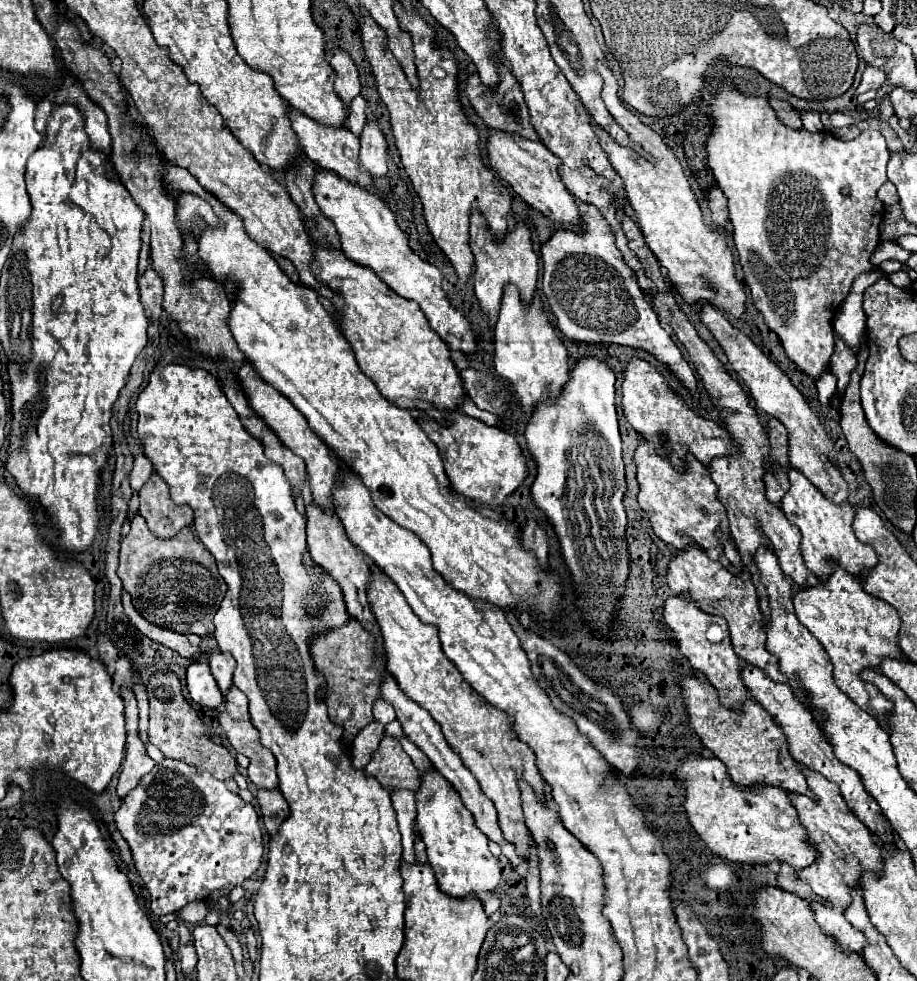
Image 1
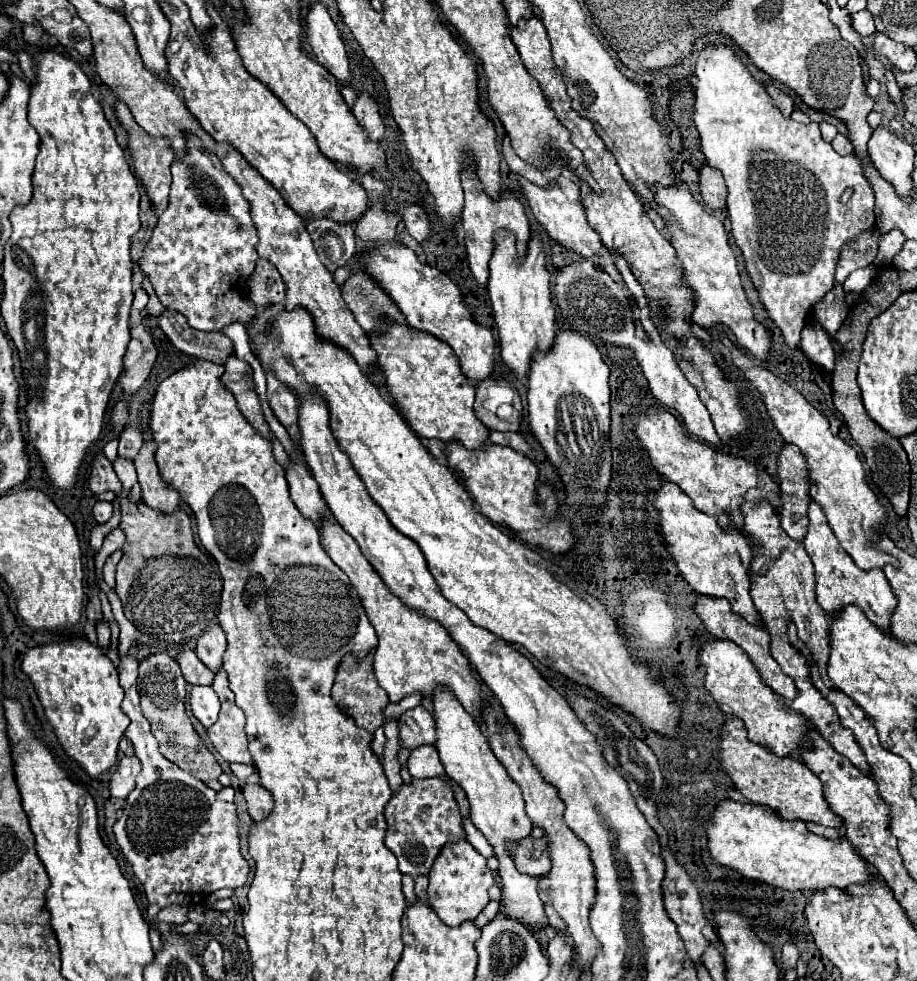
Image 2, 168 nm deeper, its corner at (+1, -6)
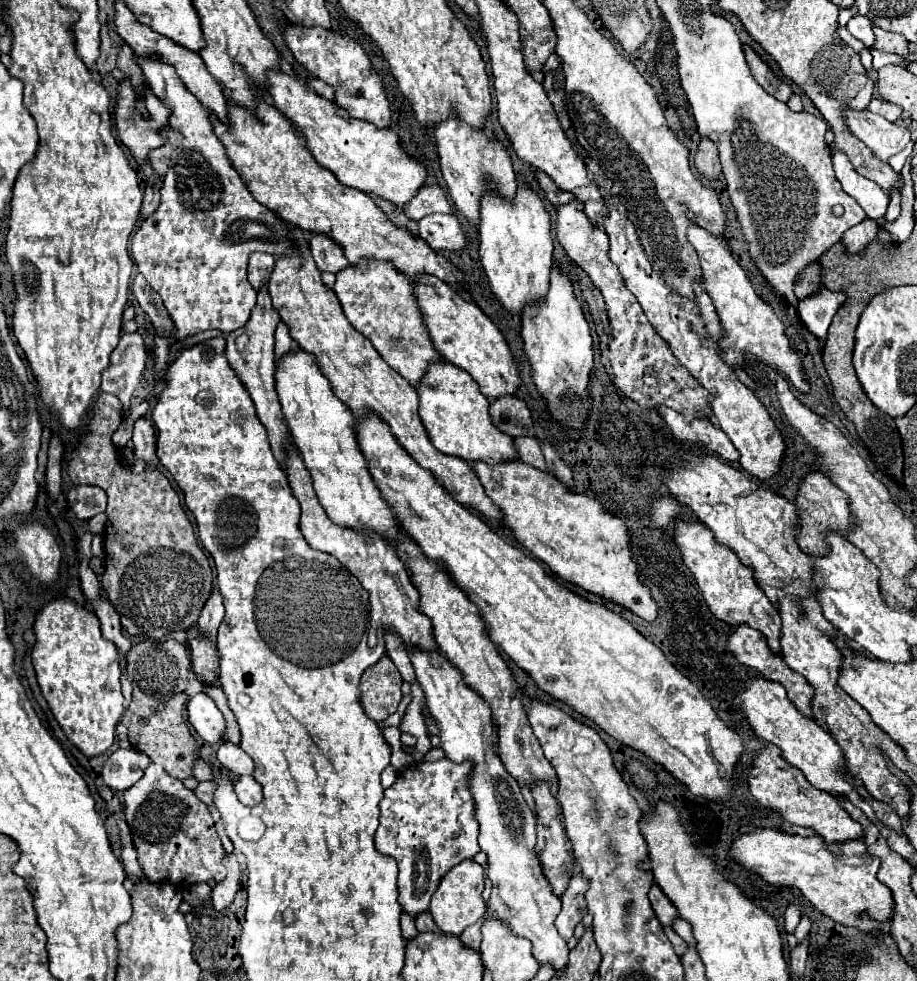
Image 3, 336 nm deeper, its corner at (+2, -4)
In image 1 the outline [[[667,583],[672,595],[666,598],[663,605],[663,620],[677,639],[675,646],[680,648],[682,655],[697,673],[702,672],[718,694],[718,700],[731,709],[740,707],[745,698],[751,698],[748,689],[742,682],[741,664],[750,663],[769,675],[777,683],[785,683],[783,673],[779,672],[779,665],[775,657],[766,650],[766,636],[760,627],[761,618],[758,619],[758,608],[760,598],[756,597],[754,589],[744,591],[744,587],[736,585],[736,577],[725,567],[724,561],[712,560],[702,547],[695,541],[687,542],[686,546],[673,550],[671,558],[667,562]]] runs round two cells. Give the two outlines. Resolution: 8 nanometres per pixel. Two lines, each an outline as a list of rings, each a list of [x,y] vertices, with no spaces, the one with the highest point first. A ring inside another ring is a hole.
[[[695,541],[687,542],[683,548],[674,549],[671,558],[668,559],[667,583],[674,595],[689,594],[691,599],[699,604],[700,609],[726,620],[731,645],[739,660],[762,669],[777,683],[785,683],[775,657],[767,652],[764,644],[766,636],[760,627],[761,618],[758,619],[758,608],[761,609],[761,606],[760,598],[756,597],[757,591],[748,591],[748,587],[744,591],[744,587],[736,585],[736,577],[725,567],[724,561],[710,559],[709,554]]]
[[[689,594],[670,595],[663,605],[663,620],[677,639],[675,646],[697,673],[702,672],[718,694],[718,700],[731,709],[740,707],[745,698],[751,698],[742,682],[741,664],[734,653],[728,624],[723,617],[706,613],[691,599]]]

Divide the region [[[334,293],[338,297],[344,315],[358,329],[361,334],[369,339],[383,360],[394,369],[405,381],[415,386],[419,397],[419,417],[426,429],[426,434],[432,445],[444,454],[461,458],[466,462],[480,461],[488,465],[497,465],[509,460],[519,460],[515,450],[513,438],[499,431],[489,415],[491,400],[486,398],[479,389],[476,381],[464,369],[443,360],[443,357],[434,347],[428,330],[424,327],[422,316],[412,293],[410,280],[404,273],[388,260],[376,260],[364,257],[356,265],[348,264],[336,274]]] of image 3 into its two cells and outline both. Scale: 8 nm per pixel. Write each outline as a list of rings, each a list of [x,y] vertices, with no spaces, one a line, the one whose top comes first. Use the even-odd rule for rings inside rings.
[[[364,257],[356,265],[348,264],[336,274],[333,290],[348,321],[369,339],[373,349],[376,349],[383,360],[401,377],[404,377],[404,380],[408,383],[416,386],[420,378],[424,376],[431,361],[443,360],[443,357],[430,341],[428,330],[424,327],[422,316],[413,297],[410,280],[398,270],[393,262]]]
[[[431,361],[415,389],[419,397],[420,420],[429,440],[438,451],[469,463],[480,461],[497,465],[519,460],[513,438],[499,431],[490,420],[488,409],[491,400],[482,394],[467,371],[450,361]]]

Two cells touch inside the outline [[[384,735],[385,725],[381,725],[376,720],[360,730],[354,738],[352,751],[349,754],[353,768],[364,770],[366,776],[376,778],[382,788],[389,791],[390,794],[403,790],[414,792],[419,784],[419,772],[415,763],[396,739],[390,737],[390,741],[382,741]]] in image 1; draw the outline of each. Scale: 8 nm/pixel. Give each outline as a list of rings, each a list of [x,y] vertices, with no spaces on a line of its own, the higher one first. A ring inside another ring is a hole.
[[[376,720],[360,730],[354,738],[352,751],[349,754],[354,769],[363,770],[366,767],[384,735],[385,725],[381,725]]]
[[[390,737],[390,741],[380,741],[364,767],[364,774],[374,777],[383,789],[392,792],[413,791],[418,788],[419,772],[402,744]]]

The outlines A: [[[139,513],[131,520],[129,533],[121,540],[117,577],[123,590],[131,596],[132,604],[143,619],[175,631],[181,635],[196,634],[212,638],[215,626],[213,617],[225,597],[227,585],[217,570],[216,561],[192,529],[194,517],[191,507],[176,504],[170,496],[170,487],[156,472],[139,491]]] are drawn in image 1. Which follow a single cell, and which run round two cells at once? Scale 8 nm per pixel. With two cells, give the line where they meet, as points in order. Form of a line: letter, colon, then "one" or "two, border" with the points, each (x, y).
A: two, border (139, 512), (146, 526), (162, 539), (171, 538), (186, 526), (191, 528)

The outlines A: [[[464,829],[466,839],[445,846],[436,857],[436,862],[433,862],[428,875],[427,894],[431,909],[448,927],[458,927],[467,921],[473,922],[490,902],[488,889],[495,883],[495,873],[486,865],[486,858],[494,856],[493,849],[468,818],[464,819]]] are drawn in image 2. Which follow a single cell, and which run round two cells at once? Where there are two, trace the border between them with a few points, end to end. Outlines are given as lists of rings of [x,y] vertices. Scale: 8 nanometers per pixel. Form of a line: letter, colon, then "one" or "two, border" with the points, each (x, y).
A: two, border (466, 839), (475, 849), (485, 858)

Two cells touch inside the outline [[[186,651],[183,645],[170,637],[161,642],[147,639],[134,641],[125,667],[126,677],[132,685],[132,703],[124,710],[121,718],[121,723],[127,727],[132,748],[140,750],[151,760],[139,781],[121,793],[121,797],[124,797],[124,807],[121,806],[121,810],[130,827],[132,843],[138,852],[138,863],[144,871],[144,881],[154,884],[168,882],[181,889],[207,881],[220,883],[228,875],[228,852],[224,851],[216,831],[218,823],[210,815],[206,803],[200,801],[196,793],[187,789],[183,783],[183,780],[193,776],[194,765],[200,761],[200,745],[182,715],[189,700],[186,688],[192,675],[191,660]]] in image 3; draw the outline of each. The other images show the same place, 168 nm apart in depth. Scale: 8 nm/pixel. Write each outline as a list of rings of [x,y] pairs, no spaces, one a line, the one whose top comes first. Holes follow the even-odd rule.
[[[167,638],[161,642],[138,639],[134,641],[132,650],[127,656],[125,674],[132,685],[132,703],[124,710],[121,723],[127,727],[129,741],[132,748],[140,750],[151,762],[162,765],[165,772],[180,780],[186,780],[193,776],[194,765],[200,761],[200,745],[196,737],[192,735],[189,724],[182,715],[189,700],[186,695],[189,677],[192,675],[192,667],[189,653],[176,639]]]
[[[151,762],[145,767],[144,775],[130,789],[121,793],[124,797],[124,807],[121,810],[126,815],[132,843],[138,852],[138,863],[143,869],[144,881],[152,883],[168,882],[177,888],[185,889],[207,881],[224,881],[228,875],[228,861],[222,841],[216,831],[214,821],[206,805],[200,801],[192,789],[184,786],[183,780],[169,775],[160,764]]]

